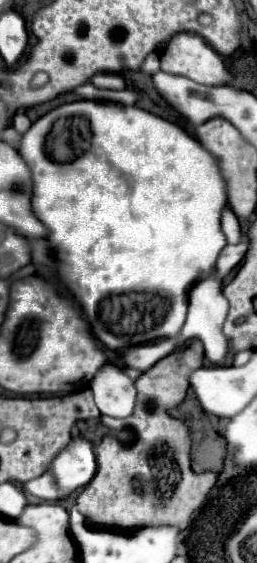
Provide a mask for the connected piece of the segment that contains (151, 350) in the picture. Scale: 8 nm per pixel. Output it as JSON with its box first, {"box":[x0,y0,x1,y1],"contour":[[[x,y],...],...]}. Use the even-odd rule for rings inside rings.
{"box":[124,339,174,371],"contour":[[[162,339],[158,343],[152,345],[138,345],[138,347],[130,347],[124,355],[124,363],[126,367],[136,367],[140,371],[150,369],[156,361],[160,361],[162,357],[170,355],[174,351],[174,341],[170,339]]]}

